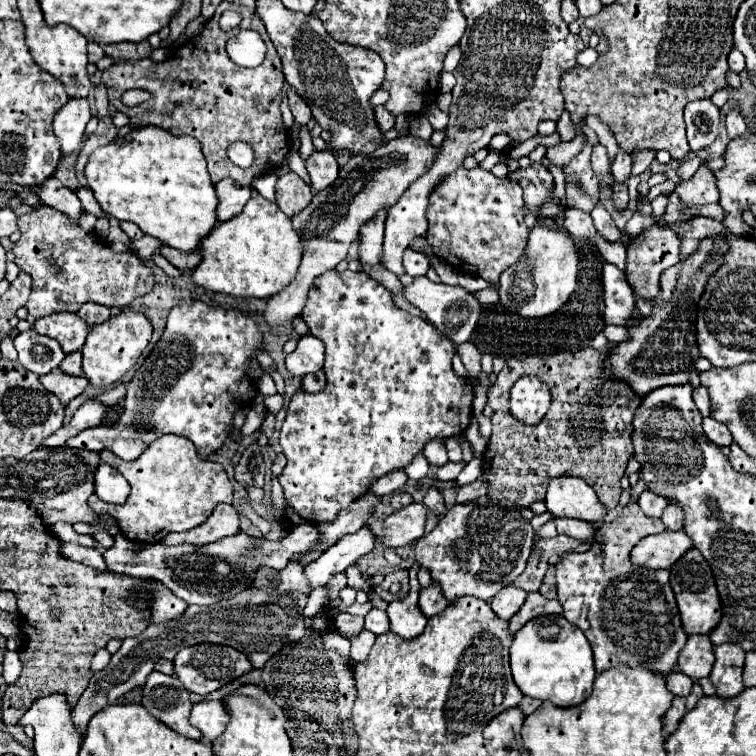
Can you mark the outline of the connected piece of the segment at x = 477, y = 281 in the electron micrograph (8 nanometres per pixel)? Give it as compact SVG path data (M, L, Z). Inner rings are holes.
M461 272L458 277L458 285L472 293L485 289L489 286L488 282L483 280L480 276L463 275Z

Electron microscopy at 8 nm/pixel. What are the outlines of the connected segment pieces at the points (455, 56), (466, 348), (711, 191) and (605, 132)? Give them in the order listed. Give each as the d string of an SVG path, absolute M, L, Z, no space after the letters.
M455 46L455 48L451 48L451 52L447 54L445 64L443 64L443 70L445 70L445 72L453 72L453 70L457 68L459 60L461 60L461 52L459 52L459 46Z
M471 342L461 344L457 348L457 354L459 354L459 358L461 358L461 362L463 362L465 370L467 370L467 378L475 378L477 380L477 376L481 372L481 354L475 348L475 344L471 344Z
M703 164L695 176L687 182L681 182L675 192L685 204L709 204L719 202L719 190L715 186L715 172Z
M588 116L585 122L587 126L596 133L598 141L606 147L608 156L610 160L613 161L618 152L618 146L615 140L615 136L609 127L603 124L595 116Z

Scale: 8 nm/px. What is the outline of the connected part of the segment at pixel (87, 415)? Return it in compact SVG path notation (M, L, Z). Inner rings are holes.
M87 400L77 412L75 416L71 418L69 424L63 424L59 428L59 432L53 432L51 436L47 436L47 440L43 440L43 448L59 448L59 446L65 446L65 442L73 436L77 436L81 430L85 428L93 428L93 426L99 426L105 418L105 412L107 408L95 400Z

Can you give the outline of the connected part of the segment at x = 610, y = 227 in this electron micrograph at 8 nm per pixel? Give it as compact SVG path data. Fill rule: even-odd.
M597 204L597 206L591 210L591 218L593 218L593 224L595 224L597 232L599 232L605 240L617 242L617 240L621 238L621 230L615 226L613 218L609 216L609 212L607 212L601 204Z

